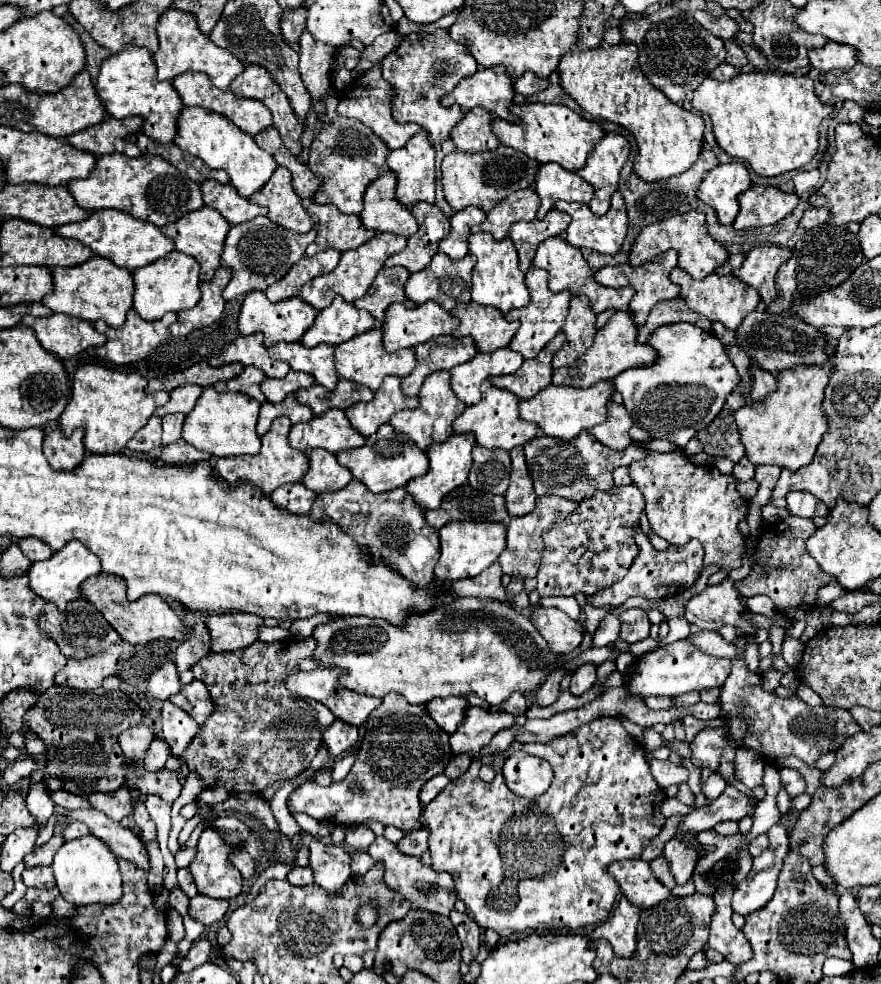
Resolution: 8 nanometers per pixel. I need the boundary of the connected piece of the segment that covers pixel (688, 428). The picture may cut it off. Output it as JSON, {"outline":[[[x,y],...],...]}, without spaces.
{"outline":[[[681,323],[681,325],[663,325],[653,331],[647,345],[651,345],[657,351],[657,361],[649,367],[637,367],[629,369],[625,373],[619,373],[613,379],[615,391],[623,397],[623,407],[633,417],[633,423],[643,427],[651,437],[671,441],[679,447],[685,447],[689,439],[693,439],[701,429],[705,429],[717,413],[723,409],[727,395],[739,385],[739,375],[735,365],[729,361],[723,343],[713,335],[697,325]]]}

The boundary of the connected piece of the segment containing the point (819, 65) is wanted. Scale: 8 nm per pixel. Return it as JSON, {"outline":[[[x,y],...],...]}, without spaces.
{"outline":[[[827,41],[825,47],[813,49],[809,53],[809,61],[811,61],[811,67],[823,73],[831,69],[851,69],[857,63],[857,59],[853,59],[853,49],[835,41]]]}

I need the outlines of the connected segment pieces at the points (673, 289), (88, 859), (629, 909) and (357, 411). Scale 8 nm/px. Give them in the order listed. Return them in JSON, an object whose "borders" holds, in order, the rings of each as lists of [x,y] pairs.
{"borders":[[[[671,249],[665,253],[662,253],[653,259],[653,261],[647,261],[639,267],[631,267],[631,265],[613,265],[613,267],[603,267],[599,271],[595,271],[595,281],[601,283],[601,285],[607,285],[607,287],[623,287],[623,285],[631,285],[635,289],[635,295],[629,303],[629,313],[635,321],[635,325],[645,325],[647,321],[647,315],[649,315],[649,309],[661,301],[661,299],[675,299],[677,297],[677,285],[673,285],[669,281],[669,271],[673,267],[677,266],[677,251]]],[[[93,835],[67,841],[55,853],[55,861],[51,867],[55,871],[57,889],[61,897],[73,905],[115,905],[123,895],[117,857],[111,849],[105,849],[105,845],[101,845],[101,841],[97,841]]],[[[621,897],[615,911],[593,929],[589,935],[595,939],[607,939],[613,945],[615,955],[619,957],[631,957],[637,947],[637,921],[639,921],[641,909],[637,909],[627,897]]],[[[385,377],[381,387],[375,391],[373,401],[351,405],[345,413],[351,425],[363,435],[373,435],[383,423],[391,419],[393,413],[401,409],[417,409],[417,397],[405,397],[401,393],[401,379],[399,377]]]]}

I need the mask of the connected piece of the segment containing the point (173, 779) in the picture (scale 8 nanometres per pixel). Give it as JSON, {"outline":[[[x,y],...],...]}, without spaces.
{"outline":[[[163,769],[163,773],[149,773],[149,777],[141,777],[141,781],[137,781],[137,777],[127,777],[127,787],[139,789],[143,795],[155,793],[169,803],[173,803],[181,793],[177,771],[167,769]]]}

